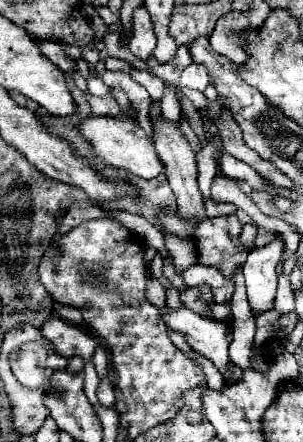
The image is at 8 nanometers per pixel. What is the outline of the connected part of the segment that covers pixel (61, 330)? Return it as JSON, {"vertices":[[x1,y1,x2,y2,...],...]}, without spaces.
{"vertices":[[51,317,49,321,45,321,45,327,41,327,41,335,47,341,51,341,53,349,59,355,63,355,65,359,71,359,77,355,83,361,91,361,95,347,97,347,97,343,91,335,61,321,59,317]]}

